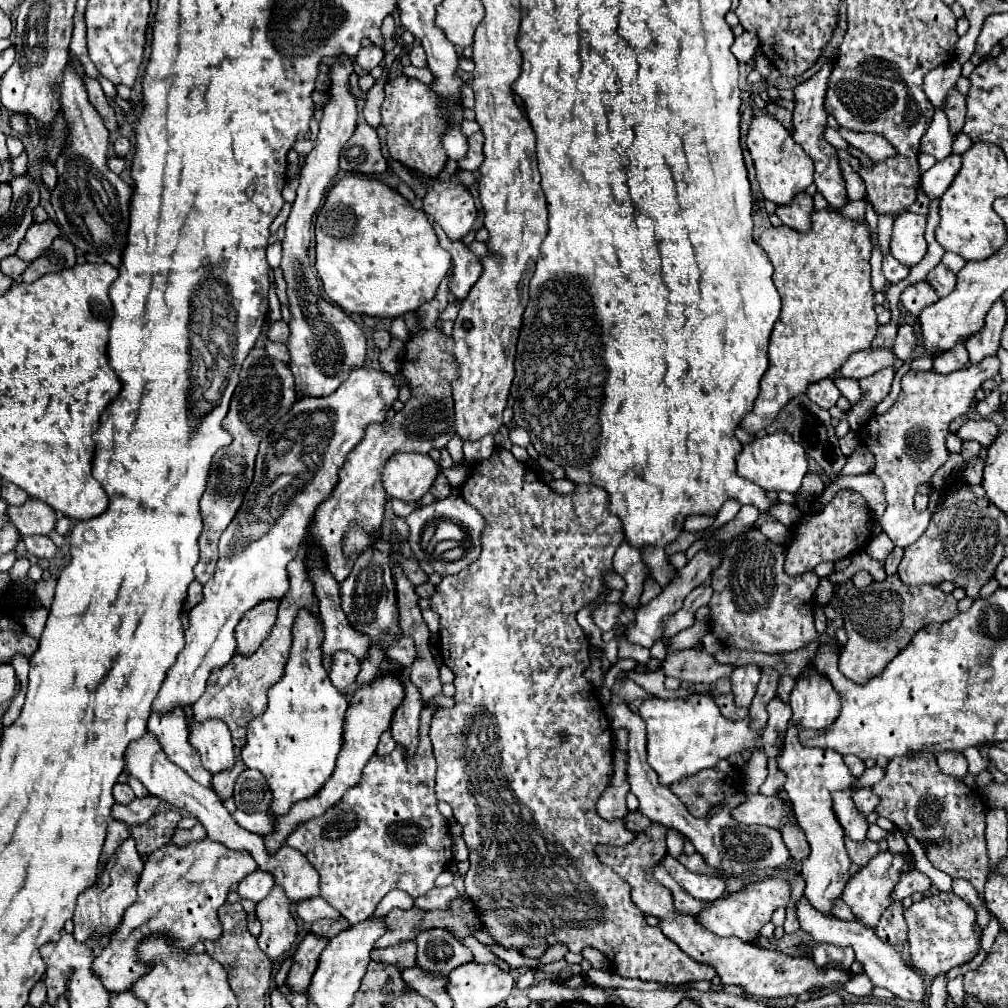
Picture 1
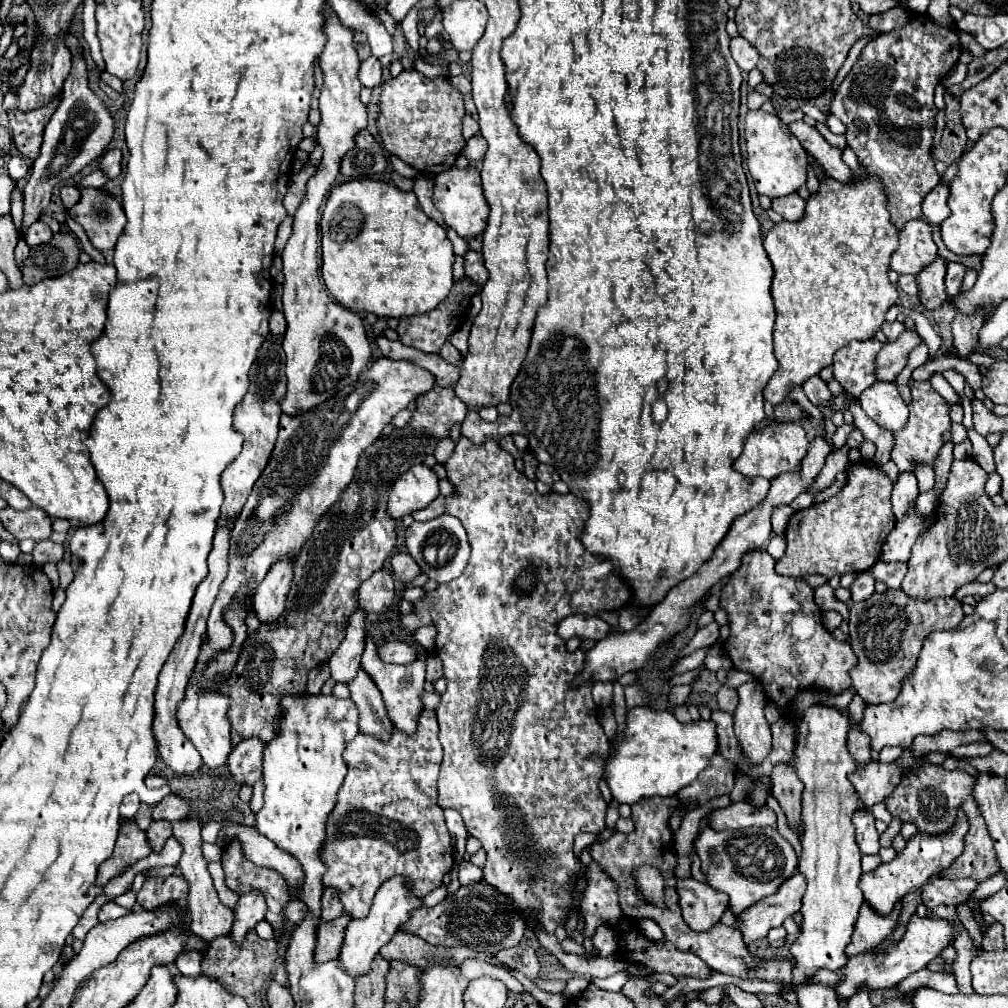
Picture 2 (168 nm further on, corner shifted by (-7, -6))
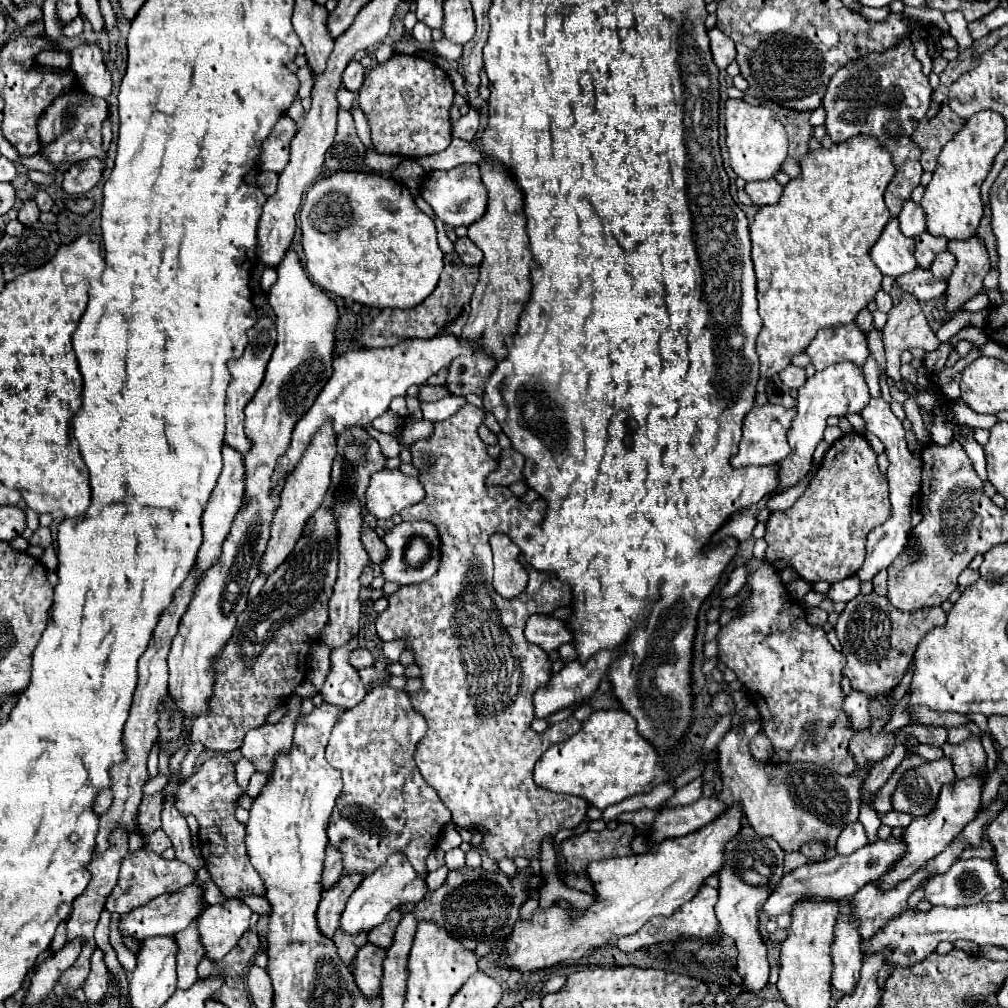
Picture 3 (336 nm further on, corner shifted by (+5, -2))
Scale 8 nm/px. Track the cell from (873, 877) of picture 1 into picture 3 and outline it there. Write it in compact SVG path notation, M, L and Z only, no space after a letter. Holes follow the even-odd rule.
M969 777L969 779L961 779L957 781L953 787L943 787L937 807L921 819L913 819L911 825L905 827L901 839L905 841L907 851L903 853L903 857L899 861L893 863L893 867L883 873L877 881L873 881L877 887L881 887L881 891L889 891L893 885L897 885L901 879L905 879L907 875L913 875L917 869L921 869L929 859L937 857L941 851L945 851L945 847L949 847L955 837L963 831L963 827L975 819L975 813L979 809L981 803L981 789L983 789L983 781L977 777Z

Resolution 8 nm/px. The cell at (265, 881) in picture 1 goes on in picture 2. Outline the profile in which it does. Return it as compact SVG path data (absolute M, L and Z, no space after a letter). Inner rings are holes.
M249 891L249 893L241 895L237 905L233 907L233 913L235 913L233 927L231 927L233 943L243 943L249 929L253 929L265 917L265 911L267 911L267 905L265 905L265 897L261 893Z

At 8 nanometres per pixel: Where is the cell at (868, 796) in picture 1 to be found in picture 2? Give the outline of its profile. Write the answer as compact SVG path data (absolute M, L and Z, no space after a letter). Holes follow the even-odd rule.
M869 761L865 763L865 767L857 767L849 775L849 781L853 783L865 807L871 807L893 793L897 783L901 783L901 775L903 769L897 761L891 763Z

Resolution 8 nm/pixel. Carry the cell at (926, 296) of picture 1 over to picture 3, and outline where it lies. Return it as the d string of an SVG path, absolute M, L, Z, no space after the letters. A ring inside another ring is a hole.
M921 233L915 237L917 241L917 247L915 247L915 259L917 259L917 265L921 269L929 269L929 265L933 263L935 255L945 251L947 243L945 239L933 239L933 235L929 233Z

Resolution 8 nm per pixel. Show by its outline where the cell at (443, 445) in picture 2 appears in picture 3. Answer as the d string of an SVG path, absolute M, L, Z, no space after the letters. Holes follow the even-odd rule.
M411 417L405 421L405 427L399 435L399 443L403 449L411 449L411 445L419 439L429 439L433 435L433 423L427 419L413 421Z

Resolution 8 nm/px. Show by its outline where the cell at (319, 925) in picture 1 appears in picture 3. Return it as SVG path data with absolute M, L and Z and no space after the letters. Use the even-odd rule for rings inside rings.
M327 847L327 855L325 855L325 869L321 875L321 885L323 891L331 889L343 875L343 867L341 867L341 855L337 855L335 847Z

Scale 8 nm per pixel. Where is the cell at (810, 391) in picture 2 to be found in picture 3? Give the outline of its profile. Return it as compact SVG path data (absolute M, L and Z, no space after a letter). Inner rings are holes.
M795 365L787 367L785 371L781 371L779 377L781 377L781 381L783 381L787 387L791 387L791 389L799 389L799 387L803 387L805 381L807 381L805 371L803 371L801 367L795 367Z

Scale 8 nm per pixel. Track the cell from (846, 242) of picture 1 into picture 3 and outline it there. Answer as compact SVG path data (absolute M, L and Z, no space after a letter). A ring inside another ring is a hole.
M857 135L845 143L833 145L831 149L817 149L813 153L807 153L807 157L799 163L801 165L801 175L791 179L781 195L781 201L777 205L767 205L761 207L755 215L755 221L751 223L749 231L751 231L751 243L753 243L753 263L755 263L755 273L757 273L757 299L759 299L759 315L763 319L763 329L757 337L757 353L759 353L759 361L761 361L761 379L771 379L773 375L781 373L783 369L787 369L791 365L791 359L799 353L803 353L809 343L815 339L817 331L823 327L835 327L835 325L847 325L853 323L855 317L859 315L861 309L865 309L877 295L877 291L881 291L881 271L877 269L877 265L871 261L869 257L869 249L875 245L875 241L879 239L883 227L889 221L889 211L883 203L883 193L887 189L887 185L891 183L893 175L895 175L895 165L891 163L891 155L877 145L875 139L869 139L865 135Z

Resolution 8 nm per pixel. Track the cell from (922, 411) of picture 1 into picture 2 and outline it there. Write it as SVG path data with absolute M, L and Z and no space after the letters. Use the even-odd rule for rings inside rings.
M929 381L913 383L911 393L913 393L913 401L909 405L907 427L895 433L895 449L891 453L891 459L897 463L899 471L913 471L913 465L919 465L919 463L933 465L933 459L937 457L943 445L943 433L949 431L951 427L951 419L949 419L951 405L929 385Z

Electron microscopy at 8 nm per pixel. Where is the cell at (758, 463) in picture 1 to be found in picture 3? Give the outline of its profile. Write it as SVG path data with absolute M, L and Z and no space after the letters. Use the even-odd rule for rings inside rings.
M765 403L763 407L753 407L743 421L743 437L739 441L739 451L729 459L731 467L749 467L749 465L775 465L789 455L787 433L791 429L791 421L795 417L795 409L785 409L781 405Z

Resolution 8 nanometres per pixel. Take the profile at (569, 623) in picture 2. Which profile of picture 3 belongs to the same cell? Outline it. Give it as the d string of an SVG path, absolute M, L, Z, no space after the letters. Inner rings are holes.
M531 615L525 627L525 637L543 647L547 653L563 643L569 643L573 635L575 633L569 631L569 625L563 619L555 619L549 615Z

